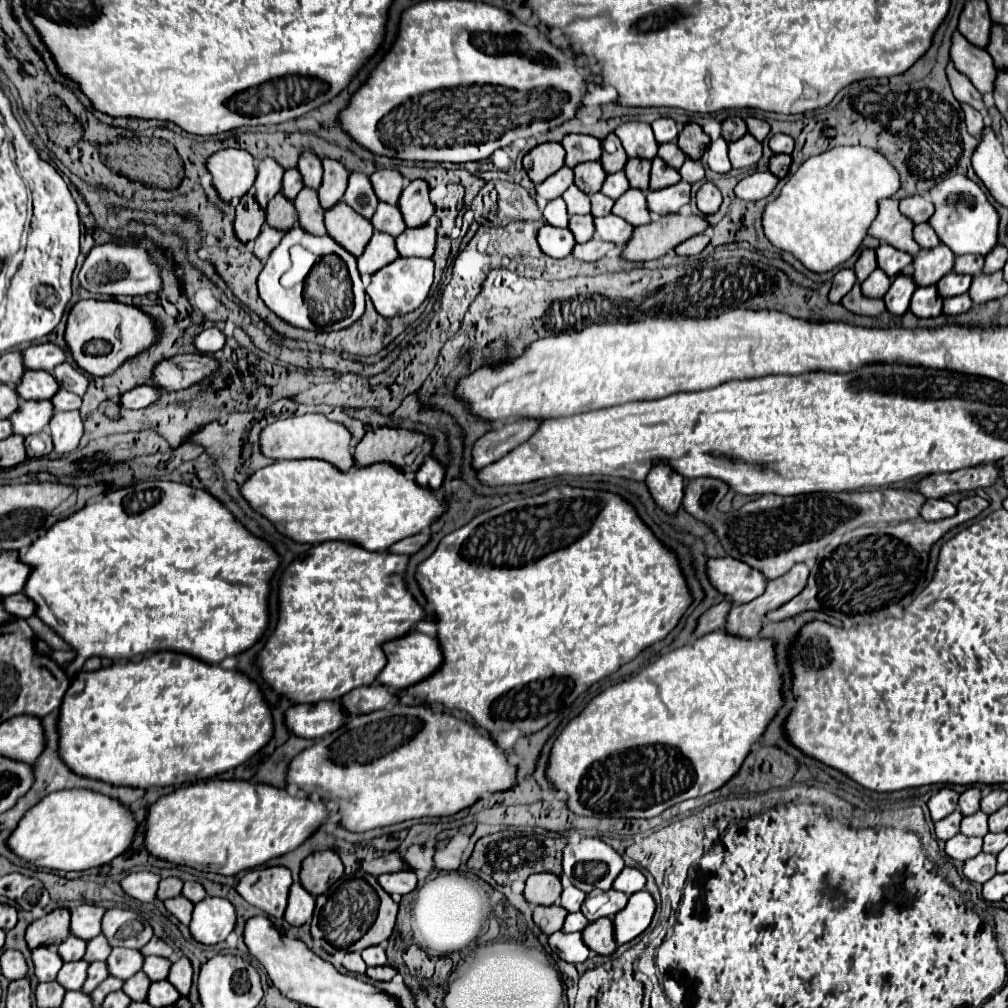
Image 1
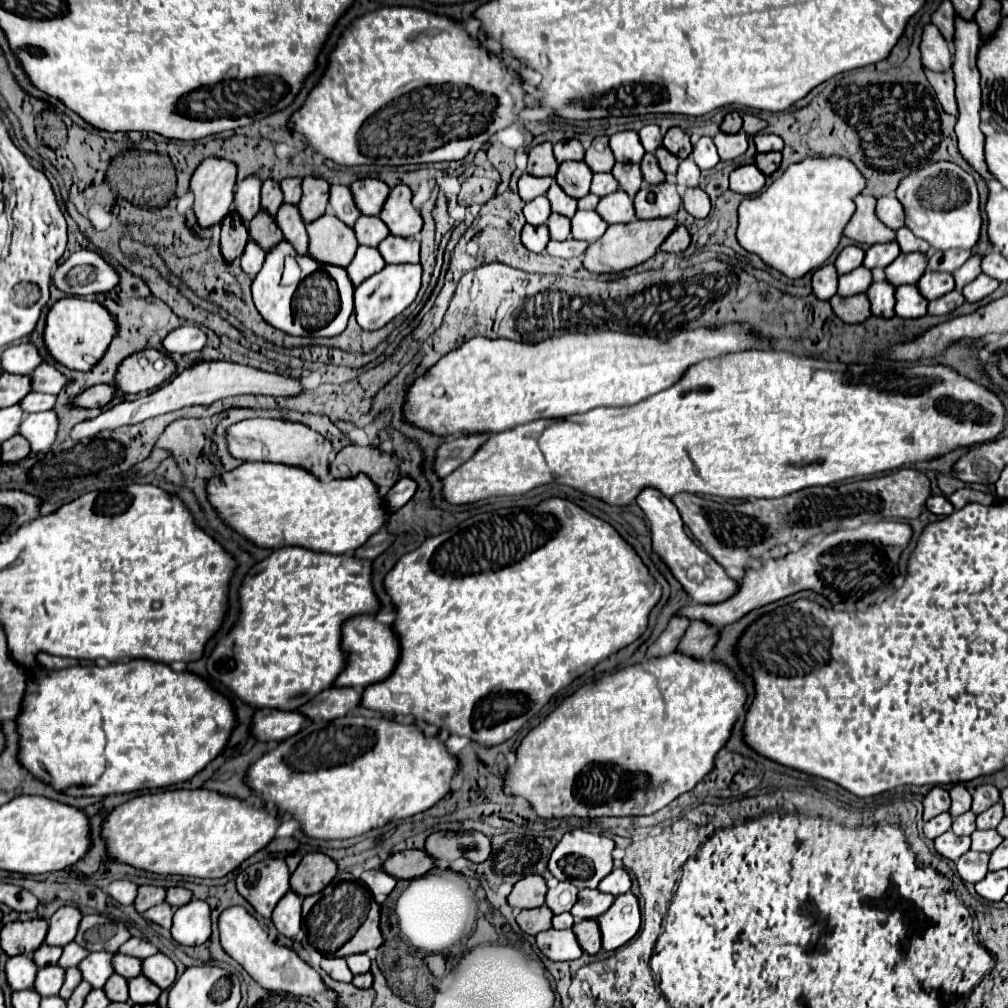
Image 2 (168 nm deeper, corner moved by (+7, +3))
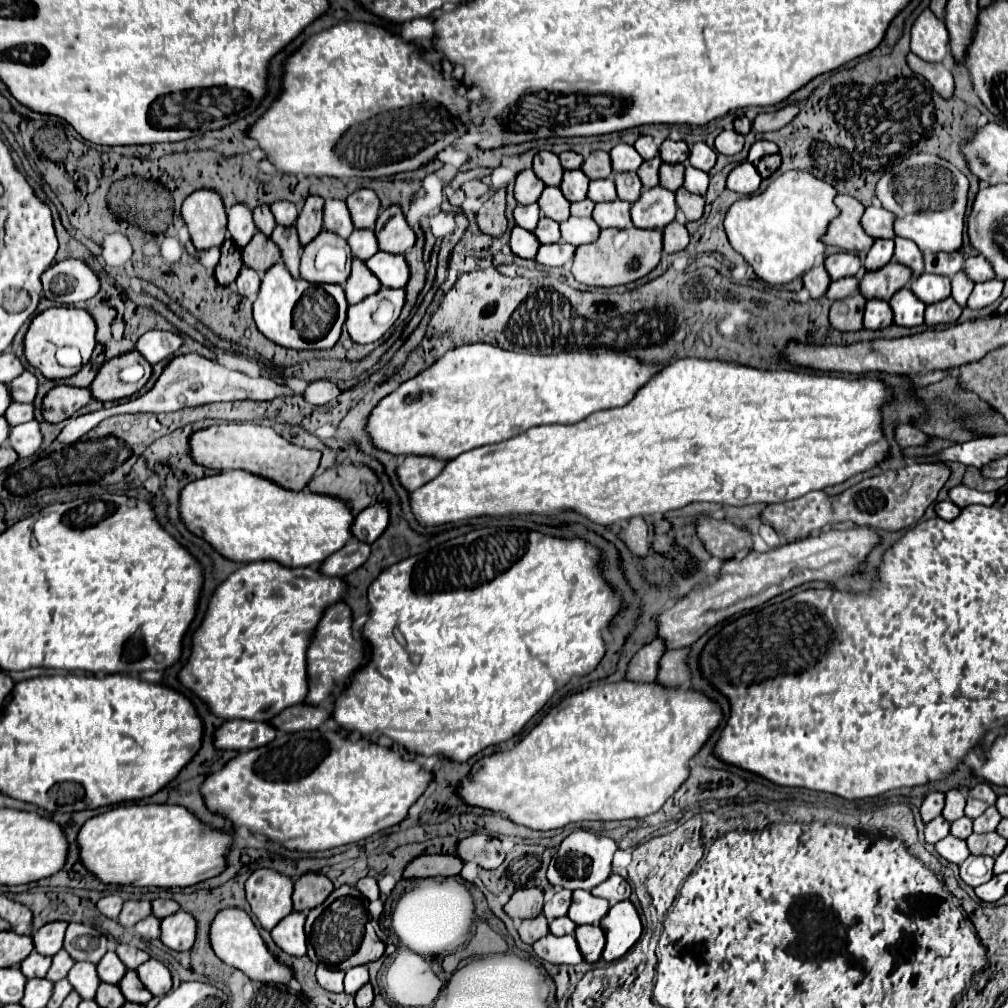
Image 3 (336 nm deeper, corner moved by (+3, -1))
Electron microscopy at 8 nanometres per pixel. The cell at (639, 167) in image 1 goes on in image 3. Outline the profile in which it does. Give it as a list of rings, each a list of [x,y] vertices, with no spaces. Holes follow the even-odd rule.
[[[615,172],[613,176],[617,186],[617,196],[627,202],[635,202],[641,196],[641,180],[637,172]]]

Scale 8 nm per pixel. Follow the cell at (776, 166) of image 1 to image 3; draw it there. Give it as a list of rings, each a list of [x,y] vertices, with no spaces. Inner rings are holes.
[[[773,154],[773,156],[763,156],[759,162],[755,162],[759,174],[763,178],[769,178],[779,166],[781,166],[781,156],[779,154]]]

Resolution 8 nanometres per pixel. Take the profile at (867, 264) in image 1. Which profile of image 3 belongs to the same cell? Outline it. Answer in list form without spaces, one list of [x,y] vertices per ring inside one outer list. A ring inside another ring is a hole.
[[[837,252],[825,260],[825,268],[831,280],[839,280],[845,276],[857,276],[861,272],[861,260],[855,254]]]

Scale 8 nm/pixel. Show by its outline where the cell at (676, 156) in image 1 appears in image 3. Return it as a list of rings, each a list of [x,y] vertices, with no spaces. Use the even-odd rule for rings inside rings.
[[[661,164],[659,168],[659,180],[661,180],[661,186],[667,188],[667,190],[679,190],[681,184],[683,184],[683,164]]]

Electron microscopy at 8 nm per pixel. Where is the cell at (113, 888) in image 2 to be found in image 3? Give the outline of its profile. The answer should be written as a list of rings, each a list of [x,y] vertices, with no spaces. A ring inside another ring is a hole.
[[[107,894],[97,902],[97,908],[107,918],[117,918],[121,914],[121,908],[123,908],[123,898],[119,894]]]

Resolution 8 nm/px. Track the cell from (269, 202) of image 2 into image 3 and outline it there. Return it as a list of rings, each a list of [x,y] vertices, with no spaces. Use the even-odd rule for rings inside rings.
[[[261,204],[253,210],[253,220],[255,220],[255,226],[257,230],[261,230],[263,234],[271,236],[273,228],[275,228],[275,220],[273,220],[273,212],[271,212],[271,206],[269,204]]]

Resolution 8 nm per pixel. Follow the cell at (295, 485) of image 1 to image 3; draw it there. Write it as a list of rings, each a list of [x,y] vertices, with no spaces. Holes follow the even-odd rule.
[[[229,470],[215,476],[205,476],[187,484],[181,492],[181,518],[191,532],[205,538],[219,554],[235,562],[257,562],[257,560],[277,560],[285,566],[319,566],[321,560],[329,558],[333,552],[343,548],[353,536],[353,510],[349,502],[337,496],[317,494],[311,490],[293,492],[265,480],[263,476],[253,476],[245,470]]]

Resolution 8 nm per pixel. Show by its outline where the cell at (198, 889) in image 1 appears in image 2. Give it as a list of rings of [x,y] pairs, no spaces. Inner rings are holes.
[[[167,888],[167,894],[165,894],[165,902],[173,908],[179,908],[183,904],[187,904],[191,900],[191,892],[185,890],[185,888]]]

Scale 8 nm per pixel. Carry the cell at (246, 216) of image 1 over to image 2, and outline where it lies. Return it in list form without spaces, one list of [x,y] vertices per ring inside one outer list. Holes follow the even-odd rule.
[[[233,212],[221,222],[221,254],[227,262],[239,258],[245,250],[245,244],[249,240],[247,228],[233,216]]]

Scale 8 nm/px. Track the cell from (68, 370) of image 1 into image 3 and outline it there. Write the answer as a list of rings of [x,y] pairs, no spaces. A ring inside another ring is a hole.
[[[23,372],[21,376],[17,376],[11,384],[11,396],[13,400],[17,402],[33,402],[35,396],[37,396],[37,388],[39,388],[39,382],[37,382],[37,376],[31,374],[31,372]]]

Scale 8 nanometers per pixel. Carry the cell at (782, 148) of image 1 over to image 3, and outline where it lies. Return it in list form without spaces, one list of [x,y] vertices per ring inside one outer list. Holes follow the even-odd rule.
[[[757,140],[757,142],[751,146],[747,160],[749,160],[749,162],[755,162],[755,160],[767,156],[767,154],[779,154],[777,144],[773,144],[773,142],[769,142],[769,140]]]

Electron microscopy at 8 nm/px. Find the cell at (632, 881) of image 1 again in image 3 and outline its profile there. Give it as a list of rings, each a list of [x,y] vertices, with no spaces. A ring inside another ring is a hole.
[[[611,874],[603,884],[595,886],[595,888],[591,890],[591,894],[609,900],[609,904],[615,906],[617,902],[627,900],[627,898],[631,896],[631,886],[629,886],[629,882],[627,882],[625,878],[617,876],[617,874]]]

